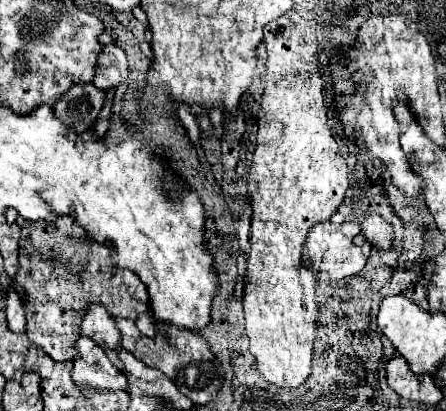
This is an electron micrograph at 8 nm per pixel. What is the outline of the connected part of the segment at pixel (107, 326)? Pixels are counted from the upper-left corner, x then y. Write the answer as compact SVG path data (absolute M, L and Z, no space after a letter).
M89 305L89 311L81 323L81 333L93 339L105 353L121 347L121 331L103 305Z

